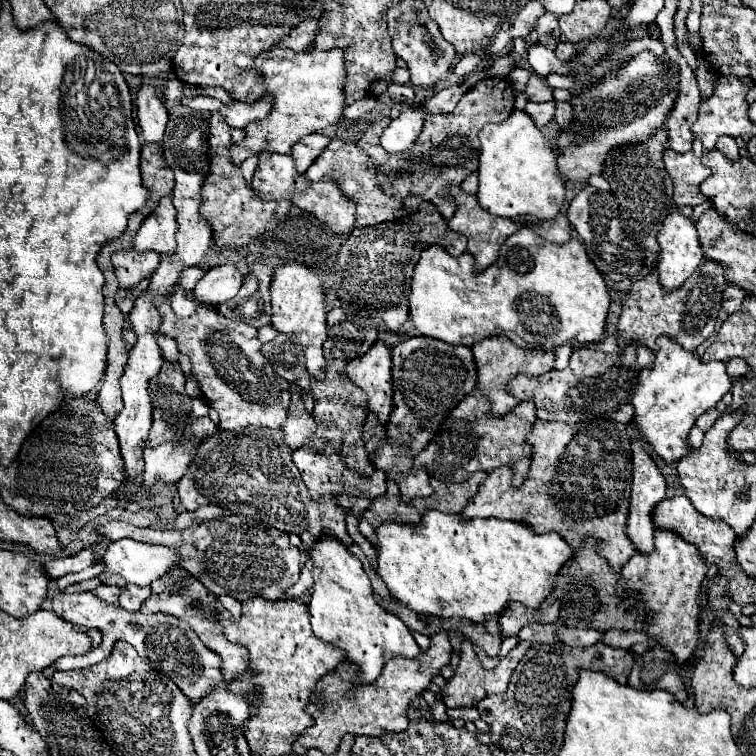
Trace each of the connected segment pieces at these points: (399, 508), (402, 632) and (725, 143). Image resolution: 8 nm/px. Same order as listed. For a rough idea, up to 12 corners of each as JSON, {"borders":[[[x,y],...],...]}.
{"borders":[[[400,494],[372,500],[358,522],[362,536],[376,546],[376,528],[404,522]],[[322,536],[312,630],[376,682],[416,658],[404,622],[378,606],[360,560]],[[718,138],[718,148],[726,158],[738,160],[734,138]]]}

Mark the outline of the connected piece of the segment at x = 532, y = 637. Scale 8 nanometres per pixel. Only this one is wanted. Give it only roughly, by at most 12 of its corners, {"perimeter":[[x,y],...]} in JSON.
{"perimeter":[[530,624],[520,630],[520,640],[554,644],[554,624]]}

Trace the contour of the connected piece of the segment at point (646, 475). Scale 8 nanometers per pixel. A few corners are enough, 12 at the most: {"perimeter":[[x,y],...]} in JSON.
{"perimeter":[[632,442],[634,478],[626,536],[642,554],[654,550],[652,508],[666,482],[654,460]]}

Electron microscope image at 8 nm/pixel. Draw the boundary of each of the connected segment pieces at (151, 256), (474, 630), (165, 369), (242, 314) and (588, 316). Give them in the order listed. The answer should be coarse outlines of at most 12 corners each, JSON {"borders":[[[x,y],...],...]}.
{"borders":[[[134,248],[112,256],[122,290],[148,278],[160,254],[138,254]],[[464,618],[440,620],[446,632],[458,630],[490,658],[500,652],[498,618],[474,624]],[[180,364],[150,380],[150,448],[220,428],[192,416]],[[254,264],[240,294],[218,306],[254,328],[270,324],[268,286],[274,272]],[[512,234],[514,268],[426,248],[422,336],[524,350],[602,340],[610,294],[584,244]]]}

